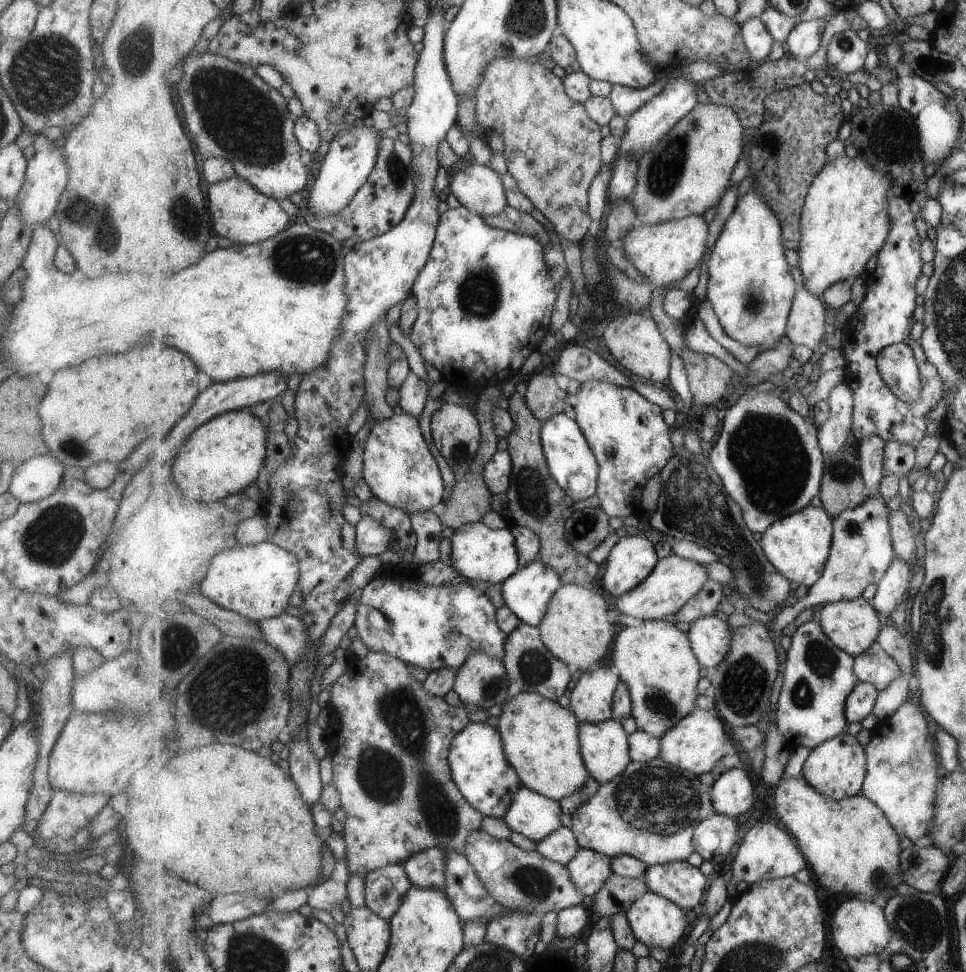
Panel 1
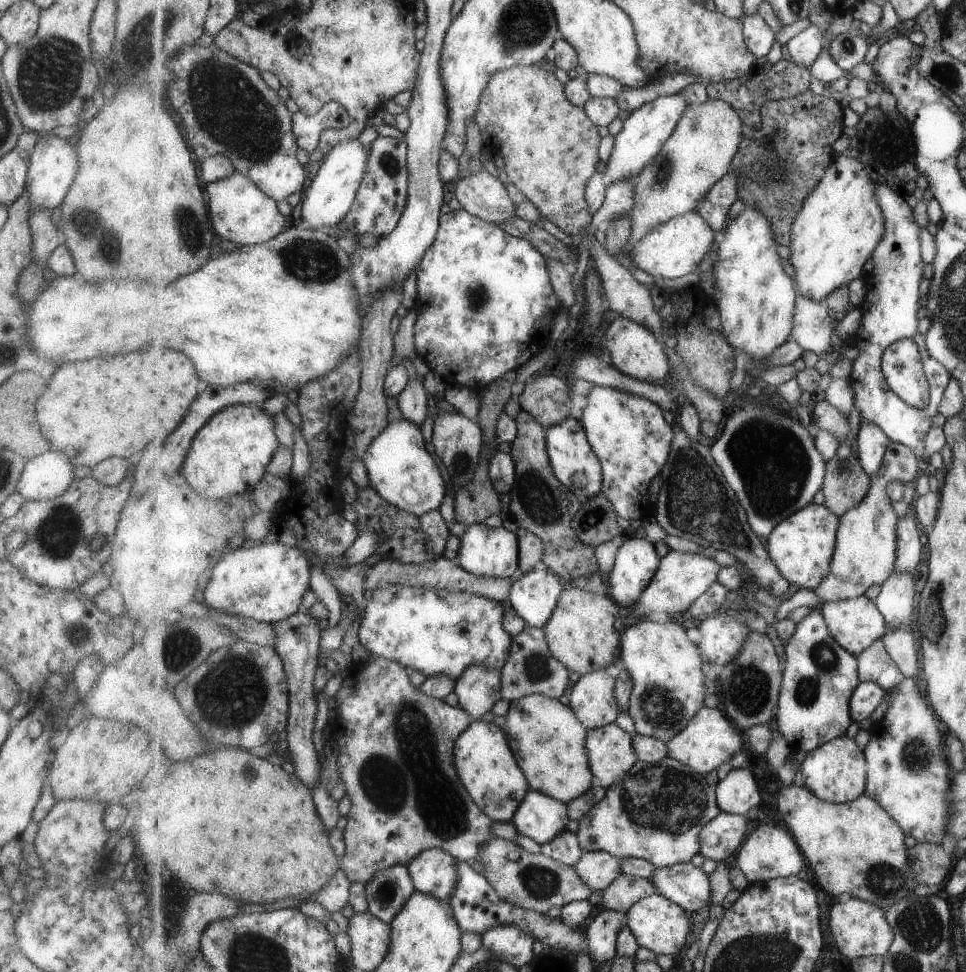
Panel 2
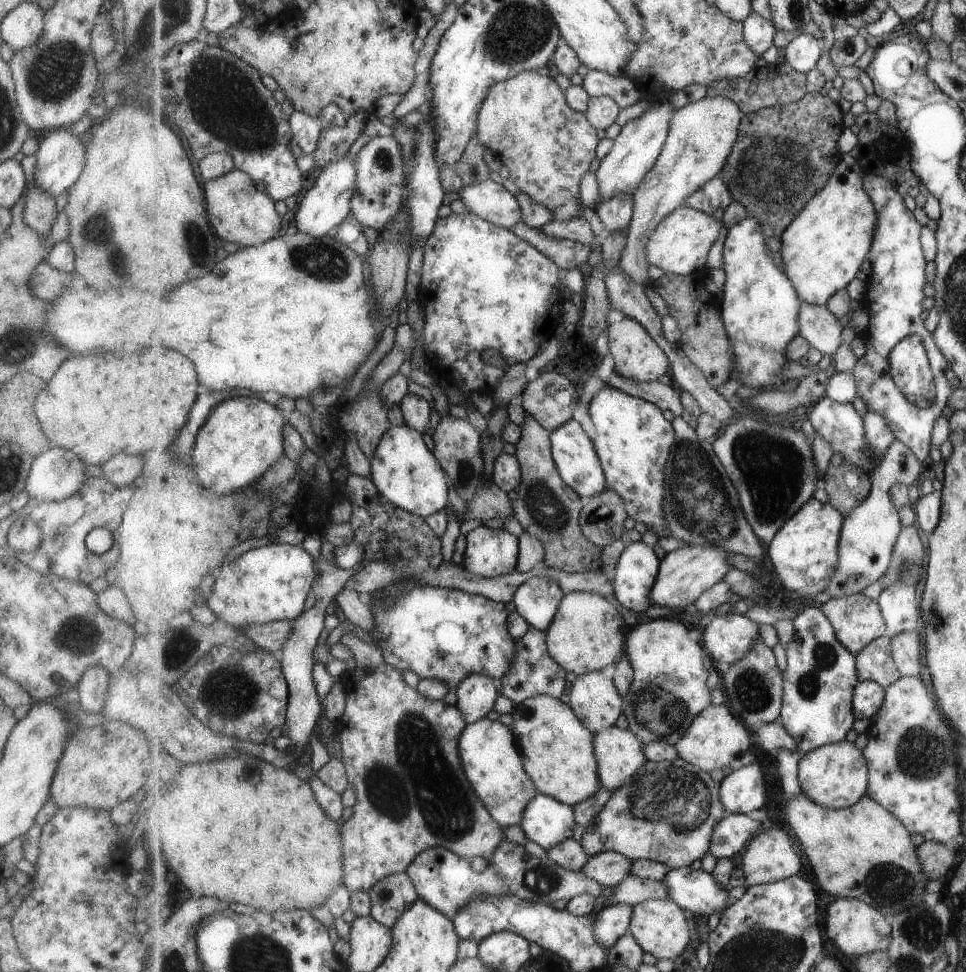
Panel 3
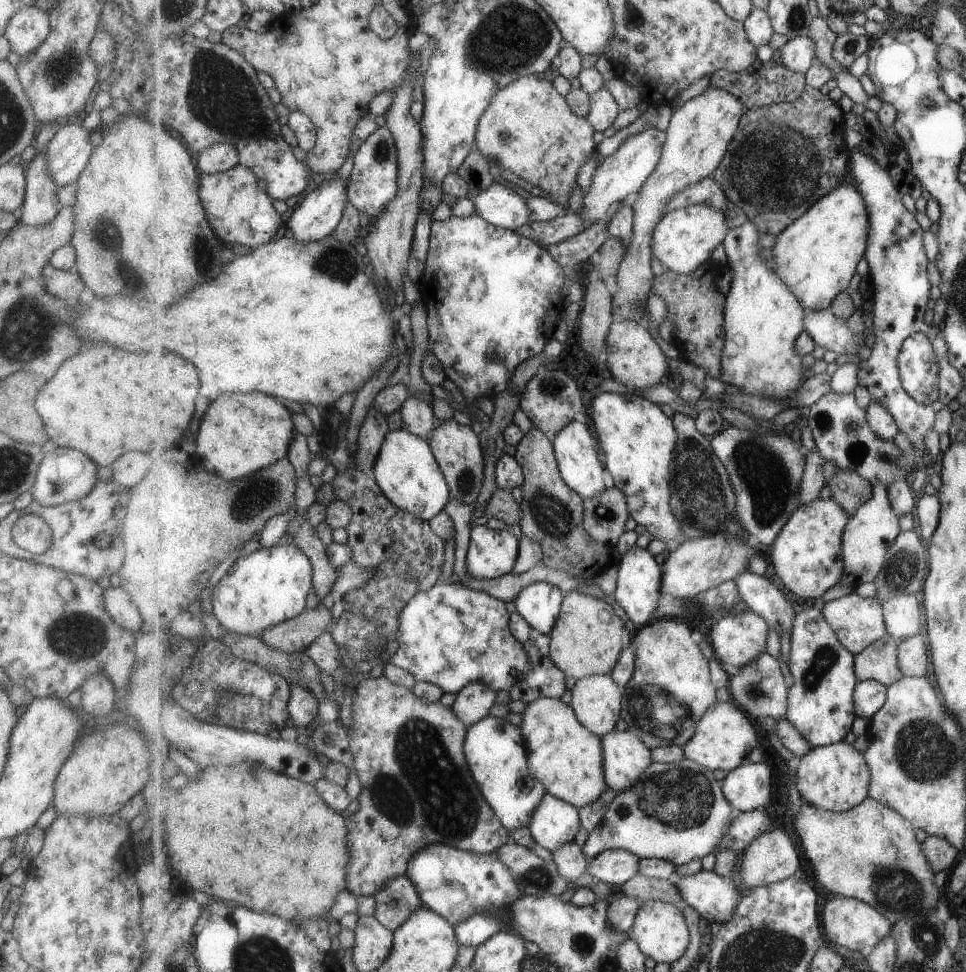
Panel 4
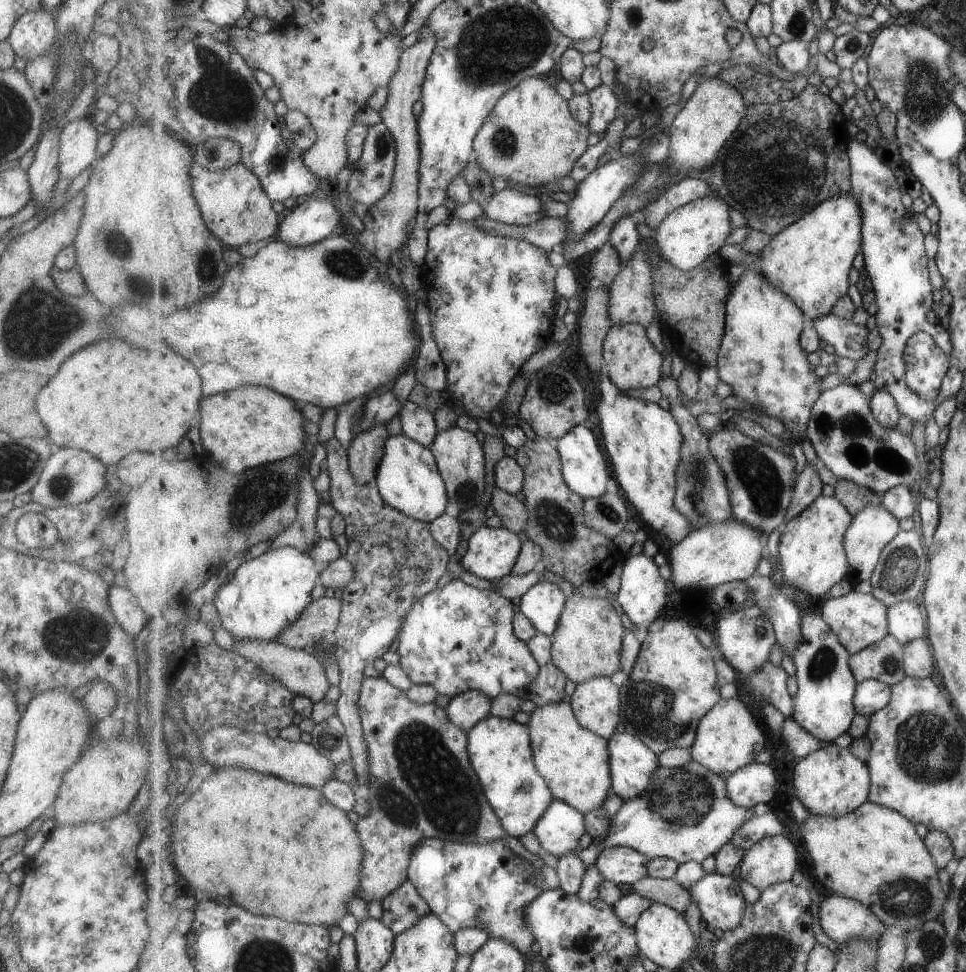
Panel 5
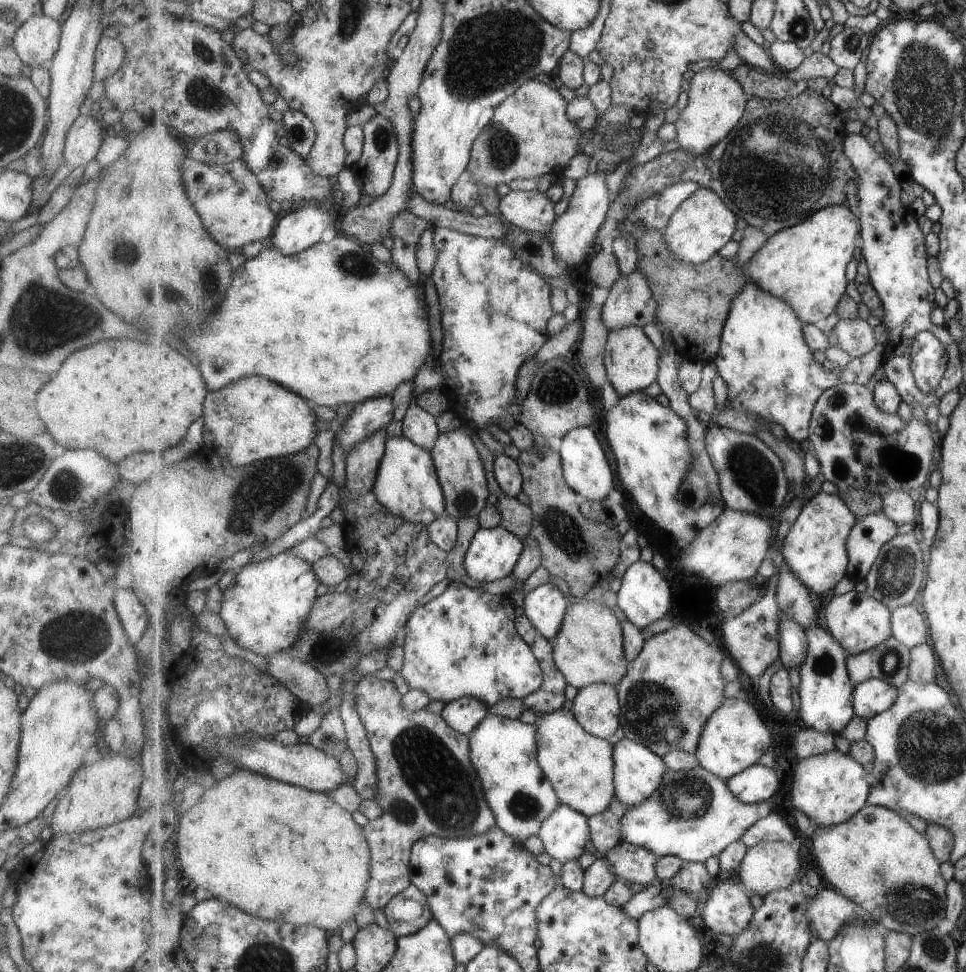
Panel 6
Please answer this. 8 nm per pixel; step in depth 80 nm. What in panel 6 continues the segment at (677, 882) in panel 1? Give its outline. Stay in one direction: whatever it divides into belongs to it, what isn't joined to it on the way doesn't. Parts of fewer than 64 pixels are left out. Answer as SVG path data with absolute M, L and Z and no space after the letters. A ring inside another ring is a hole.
M716 876L705 891L710 892L702 914L705 926L731 937L749 926L756 909L740 883L735 884L731 879L719 881Z

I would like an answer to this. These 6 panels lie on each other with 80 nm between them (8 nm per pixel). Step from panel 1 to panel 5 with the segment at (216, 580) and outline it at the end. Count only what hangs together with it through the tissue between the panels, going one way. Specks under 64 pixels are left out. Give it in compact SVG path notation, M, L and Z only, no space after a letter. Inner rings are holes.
M295 546L267 550L242 563L232 579L215 593L214 603L223 627L235 640L275 641L314 601L313 589L319 583L321 569L314 558Z

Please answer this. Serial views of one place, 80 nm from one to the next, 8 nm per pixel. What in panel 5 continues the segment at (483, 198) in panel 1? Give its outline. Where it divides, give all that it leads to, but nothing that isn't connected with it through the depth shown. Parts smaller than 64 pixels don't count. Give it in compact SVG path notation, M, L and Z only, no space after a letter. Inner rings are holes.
M514 187L497 191L485 204L485 215L505 224L526 227L547 218L539 196L530 196Z

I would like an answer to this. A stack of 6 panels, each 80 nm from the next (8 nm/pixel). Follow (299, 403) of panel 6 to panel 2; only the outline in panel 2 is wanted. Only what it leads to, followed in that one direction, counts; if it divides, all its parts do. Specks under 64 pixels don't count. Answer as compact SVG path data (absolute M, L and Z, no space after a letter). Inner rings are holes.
M255 403L236 404L219 411L197 433L181 468L197 494L212 499L248 493L263 480L269 463L280 447L276 420Z

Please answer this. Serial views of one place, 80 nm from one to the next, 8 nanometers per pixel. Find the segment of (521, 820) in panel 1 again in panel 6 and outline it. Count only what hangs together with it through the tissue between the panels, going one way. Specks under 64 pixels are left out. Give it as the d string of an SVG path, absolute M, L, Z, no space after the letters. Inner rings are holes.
M565 803L544 822L540 833L546 852L561 863L577 861L592 840L589 817L573 810Z

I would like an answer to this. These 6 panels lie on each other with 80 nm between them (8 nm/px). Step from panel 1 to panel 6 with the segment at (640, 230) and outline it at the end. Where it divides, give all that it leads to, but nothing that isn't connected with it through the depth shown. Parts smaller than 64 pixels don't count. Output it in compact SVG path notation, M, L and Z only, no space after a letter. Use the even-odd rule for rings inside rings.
M701 187L681 203L673 213L672 220L665 228L664 235L670 249L682 260L694 265L700 265L719 252L737 230L738 216L733 209L717 194L716 190Z

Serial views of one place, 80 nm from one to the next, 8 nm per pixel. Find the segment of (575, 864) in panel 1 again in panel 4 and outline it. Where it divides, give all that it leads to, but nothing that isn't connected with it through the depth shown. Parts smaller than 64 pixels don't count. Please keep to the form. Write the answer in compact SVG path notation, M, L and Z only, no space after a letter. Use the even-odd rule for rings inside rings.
M609 849L589 862L588 872L611 886L625 884L640 872L641 857L625 849Z

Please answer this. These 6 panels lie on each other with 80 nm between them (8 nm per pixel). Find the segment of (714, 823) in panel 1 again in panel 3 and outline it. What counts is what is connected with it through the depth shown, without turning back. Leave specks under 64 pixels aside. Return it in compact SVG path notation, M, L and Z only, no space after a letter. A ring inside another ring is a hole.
M729 813L715 826L708 854L717 860L732 858L743 850L743 846L748 844L751 838L754 838L759 828L761 828L761 822L753 821L749 814Z

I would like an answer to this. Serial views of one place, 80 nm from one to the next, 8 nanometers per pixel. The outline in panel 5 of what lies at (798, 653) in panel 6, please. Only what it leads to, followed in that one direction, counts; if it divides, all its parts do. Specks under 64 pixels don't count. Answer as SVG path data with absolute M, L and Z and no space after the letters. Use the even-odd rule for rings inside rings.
M755 574L745 582L750 586L755 604L762 606L768 612L770 620L776 628L776 637L781 650L788 652L789 656L792 657L802 641L803 610L782 591L781 587L774 585L771 577Z

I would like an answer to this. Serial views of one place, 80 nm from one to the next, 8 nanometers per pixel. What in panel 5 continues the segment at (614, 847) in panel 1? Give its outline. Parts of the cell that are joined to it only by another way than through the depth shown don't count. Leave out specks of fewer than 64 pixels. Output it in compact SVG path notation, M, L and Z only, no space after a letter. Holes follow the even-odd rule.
M689 761L681 768L660 766L645 793L624 801L608 836L593 839L578 855L587 866L591 866L596 864L606 848L626 846L641 851L650 859L667 857L680 863L703 862L709 856L715 857L754 816L753 809L733 802L726 780L697 761Z

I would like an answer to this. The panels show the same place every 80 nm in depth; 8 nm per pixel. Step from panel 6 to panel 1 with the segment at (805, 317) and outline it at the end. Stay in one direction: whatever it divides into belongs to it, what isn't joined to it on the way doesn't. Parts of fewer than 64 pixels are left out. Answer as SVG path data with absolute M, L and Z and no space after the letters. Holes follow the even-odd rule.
M839 154L829 161L813 181L801 217L800 270L803 288L811 294L822 297L838 282L853 280L867 272L867 262L883 248L892 227L892 218L888 209L890 180L886 174L877 172L862 158L851 158Z

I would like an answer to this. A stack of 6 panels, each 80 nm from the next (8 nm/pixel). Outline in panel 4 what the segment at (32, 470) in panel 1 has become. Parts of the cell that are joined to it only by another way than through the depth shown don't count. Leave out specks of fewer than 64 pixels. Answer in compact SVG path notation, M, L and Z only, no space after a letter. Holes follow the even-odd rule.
M56 447L46 452L37 466L37 472L29 490L32 500L47 507L83 498L85 494L89 494L91 486L95 486L97 482L97 468L98 466L89 458L85 458L85 454L65 447Z

